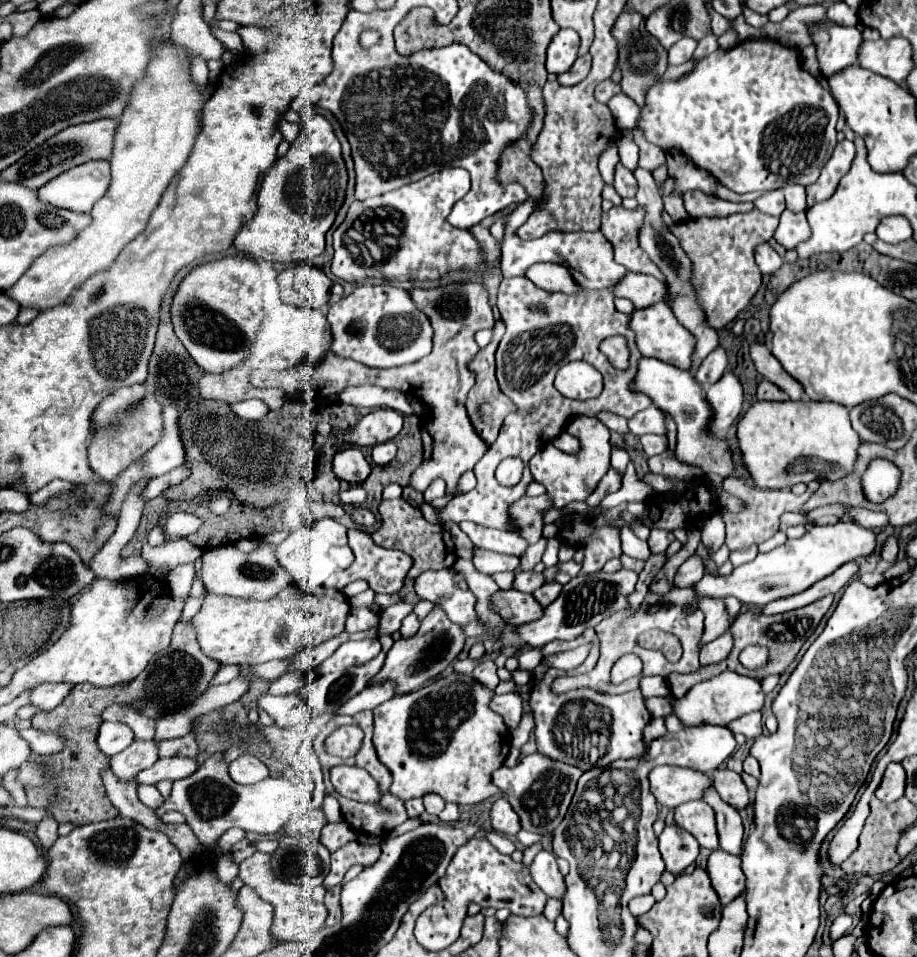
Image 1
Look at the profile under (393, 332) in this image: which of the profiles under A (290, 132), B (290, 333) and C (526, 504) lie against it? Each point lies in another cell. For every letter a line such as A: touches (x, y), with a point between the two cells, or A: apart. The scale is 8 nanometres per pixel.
A: apart
B: touches (330, 331)
C: apart

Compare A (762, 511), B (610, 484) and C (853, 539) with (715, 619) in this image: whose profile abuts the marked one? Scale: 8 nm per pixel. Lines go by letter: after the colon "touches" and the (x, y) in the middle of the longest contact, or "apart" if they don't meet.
A: apart
B: apart
C: touches (709, 596)

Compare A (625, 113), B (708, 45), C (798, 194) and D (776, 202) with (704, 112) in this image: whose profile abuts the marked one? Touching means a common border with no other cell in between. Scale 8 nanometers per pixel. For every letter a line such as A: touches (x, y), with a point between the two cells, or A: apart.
A: touches (638, 116)
B: touches (708, 55)
C: touches (794, 183)
D: touches (768, 190)

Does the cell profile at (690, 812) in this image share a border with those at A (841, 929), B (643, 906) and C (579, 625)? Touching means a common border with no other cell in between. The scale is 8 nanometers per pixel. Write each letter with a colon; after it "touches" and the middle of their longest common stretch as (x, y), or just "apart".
A: apart
B: apart
C: apart

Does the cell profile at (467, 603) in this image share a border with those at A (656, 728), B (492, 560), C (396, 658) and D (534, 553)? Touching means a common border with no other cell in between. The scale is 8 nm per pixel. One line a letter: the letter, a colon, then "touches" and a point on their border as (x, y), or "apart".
A: apart
B: apart
C: touches (451, 620)
D: apart

